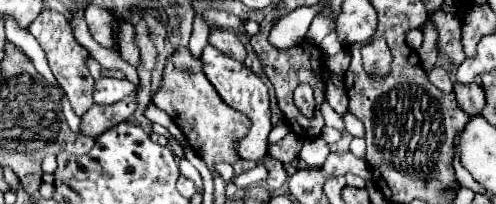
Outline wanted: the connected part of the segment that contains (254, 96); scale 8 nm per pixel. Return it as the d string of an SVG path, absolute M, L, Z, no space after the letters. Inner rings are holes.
M210 44L204 48L200 60L202 60L202 66L204 66L204 74L208 76L208 80L212 82L212 86L220 94L220 98L230 108L246 114L252 120L252 128L250 128L248 136L242 138L242 146L240 146L242 148L242 158L262 164L264 156L268 154L266 138L268 138L270 130L272 130L272 124L270 124L270 98L268 98L266 84L244 62L238 62L238 60L222 54L220 50L216 50Z

